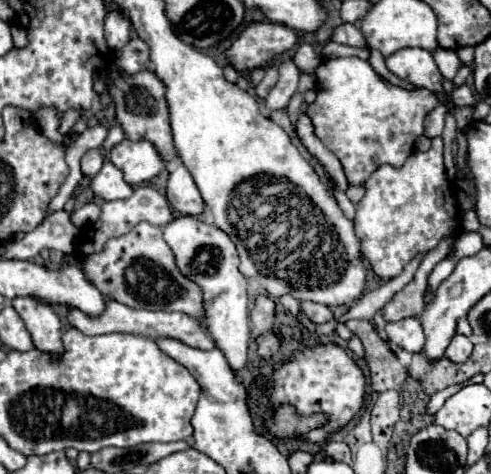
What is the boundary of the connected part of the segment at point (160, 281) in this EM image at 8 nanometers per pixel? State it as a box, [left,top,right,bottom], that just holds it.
[84,225,202,321]

